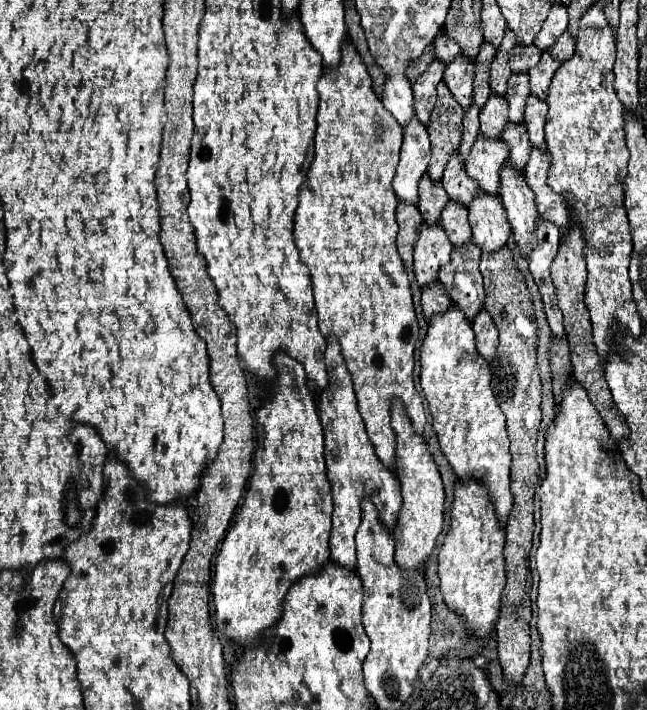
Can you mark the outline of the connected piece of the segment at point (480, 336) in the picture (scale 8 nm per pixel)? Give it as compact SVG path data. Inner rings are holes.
M481 309L475 315L473 331L475 331L475 337L477 337L477 351L487 361L493 361L493 357L497 353L497 327L495 327L491 315L485 309Z

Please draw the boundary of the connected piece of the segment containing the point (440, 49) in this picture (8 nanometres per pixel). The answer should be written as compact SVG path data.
M441 31L441 33L435 37L435 53L437 53L437 59L439 59L439 61L449 63L449 61L453 61L453 59L461 53L461 47L455 45L455 41L449 39L445 31Z

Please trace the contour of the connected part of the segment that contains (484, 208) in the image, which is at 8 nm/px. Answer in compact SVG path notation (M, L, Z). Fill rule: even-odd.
M481 189L469 203L469 223L473 229L473 241L487 253L501 249L511 235L507 213L499 195L489 195Z

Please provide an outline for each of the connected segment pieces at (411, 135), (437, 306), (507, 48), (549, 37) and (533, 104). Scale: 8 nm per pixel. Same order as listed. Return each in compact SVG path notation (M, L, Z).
M417 117L403 129L403 145L401 159L397 165L397 175L393 179L393 189L397 197L405 203L417 203L417 183L429 165L429 135L425 125Z
M433 281L431 285L427 285L423 289L421 305L423 305L425 319L429 319L435 313L445 313L451 307L451 299L449 299L449 295L447 295L441 281Z
M507 29L505 37L503 37L499 49L497 49L497 55L493 59L493 65L491 65L491 89L499 95L503 95L505 89L507 89L507 81L509 81L509 75L511 75L509 53L515 47L515 43L517 43L515 33L511 29Z
M555 3L551 7L551 11L549 11L549 15L547 15L543 27L541 27L541 31L539 31L539 35L535 37L535 47L539 51L551 47L555 43L555 39L559 35L563 35L565 29L567 29L567 7L563 3L559 3L559 5Z
M529 95L527 107L525 107L525 125L529 131L529 139L533 147L547 149L543 127L545 127L545 115L547 115L547 103L537 99L535 95Z

